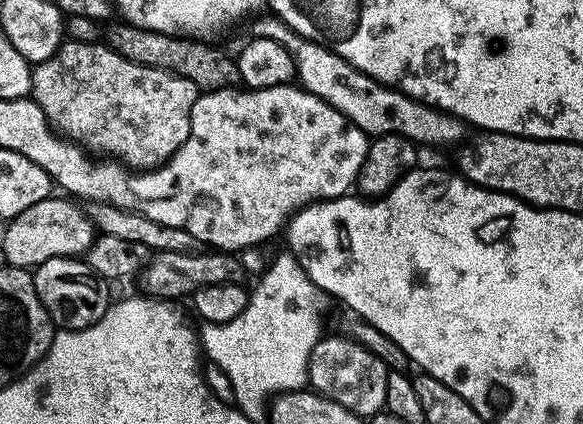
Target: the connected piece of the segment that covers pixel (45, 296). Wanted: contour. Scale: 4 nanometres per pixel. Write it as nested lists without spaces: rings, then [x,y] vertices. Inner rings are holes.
[[[82,257],[54,258],[45,260],[45,264],[34,267],[33,277],[37,296],[49,312],[51,321],[56,327],[65,330],[80,330],[89,328],[89,324],[97,324],[101,316],[111,306],[113,295],[109,287],[108,279],[101,277],[90,264]]]

